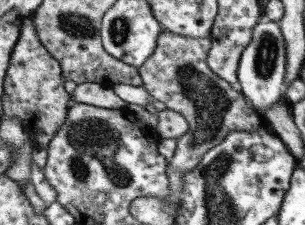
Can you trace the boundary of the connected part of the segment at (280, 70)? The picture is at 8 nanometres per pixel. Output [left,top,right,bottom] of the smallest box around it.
[236,19,286,117]

